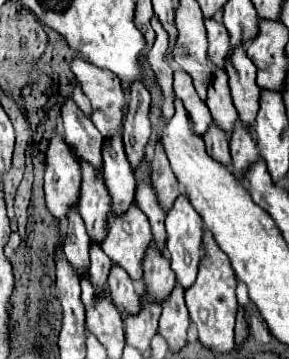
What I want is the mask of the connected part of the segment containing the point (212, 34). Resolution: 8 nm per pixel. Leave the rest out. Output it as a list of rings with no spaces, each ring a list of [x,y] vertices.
[[[205,18],[207,38],[209,38],[209,58],[225,68],[227,56],[229,56],[229,32],[225,30],[223,22],[217,18]]]

